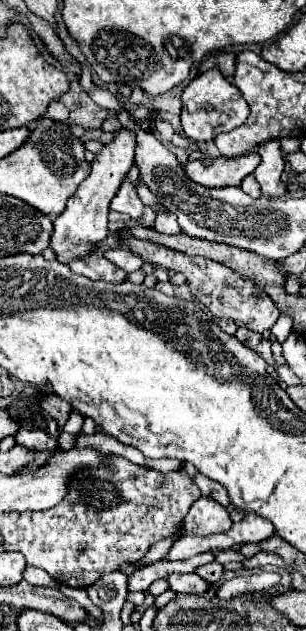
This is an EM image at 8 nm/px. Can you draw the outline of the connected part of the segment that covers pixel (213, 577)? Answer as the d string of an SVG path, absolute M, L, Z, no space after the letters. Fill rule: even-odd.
M209 562L209 564L199 566L195 572L197 572L201 578L205 578L207 582L215 584L215 582L221 578L221 574L223 574L223 566L217 564L217 562Z

